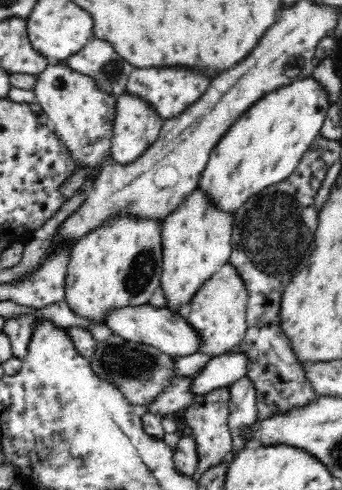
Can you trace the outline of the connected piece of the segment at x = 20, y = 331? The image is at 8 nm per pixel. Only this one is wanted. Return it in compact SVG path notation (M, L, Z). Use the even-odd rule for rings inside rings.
M34 314L4 317L1 331L10 339L14 358L24 359L28 354L37 323L38 317Z

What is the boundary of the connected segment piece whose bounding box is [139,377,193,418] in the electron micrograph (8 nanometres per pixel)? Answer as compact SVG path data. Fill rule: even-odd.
M174 377L164 392L160 392L152 402L139 409L140 414L148 412L148 414L163 418L185 409L192 403L193 396L190 394L190 384L191 378Z

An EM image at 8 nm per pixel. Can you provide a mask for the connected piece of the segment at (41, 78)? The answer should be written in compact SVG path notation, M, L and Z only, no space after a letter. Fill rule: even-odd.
M50 61L48 66L37 74L33 90L35 100L48 115L50 124L58 131L62 141L75 155L78 166L82 168L102 166L111 155L117 96L102 89L93 75L80 73L64 61Z

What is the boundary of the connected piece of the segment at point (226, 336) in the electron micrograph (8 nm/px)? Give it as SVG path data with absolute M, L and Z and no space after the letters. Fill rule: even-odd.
M230 264L221 266L217 273L207 278L189 301L175 308L194 330L199 338L200 353L218 357L232 353L239 346L247 332L247 292L236 269Z

